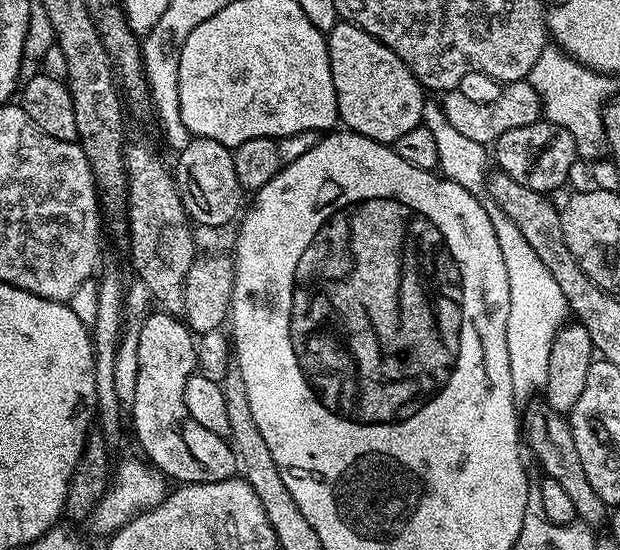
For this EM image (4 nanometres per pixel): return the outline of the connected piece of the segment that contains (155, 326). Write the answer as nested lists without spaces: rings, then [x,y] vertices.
[[[155,311],[136,333],[136,386],[132,389],[132,429],[143,456],[165,478],[197,485],[237,476],[238,458],[225,438],[206,431],[186,411],[186,383],[197,372],[194,334],[179,316]]]

